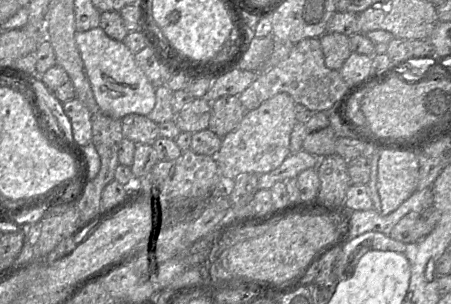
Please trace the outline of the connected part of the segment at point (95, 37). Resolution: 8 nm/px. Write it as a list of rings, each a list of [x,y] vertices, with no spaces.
[[[99,26],[77,32],[75,41],[84,63],[94,98],[100,111],[121,120],[129,114],[148,116],[156,103],[156,87],[135,60],[135,54],[122,42],[109,37]]]

